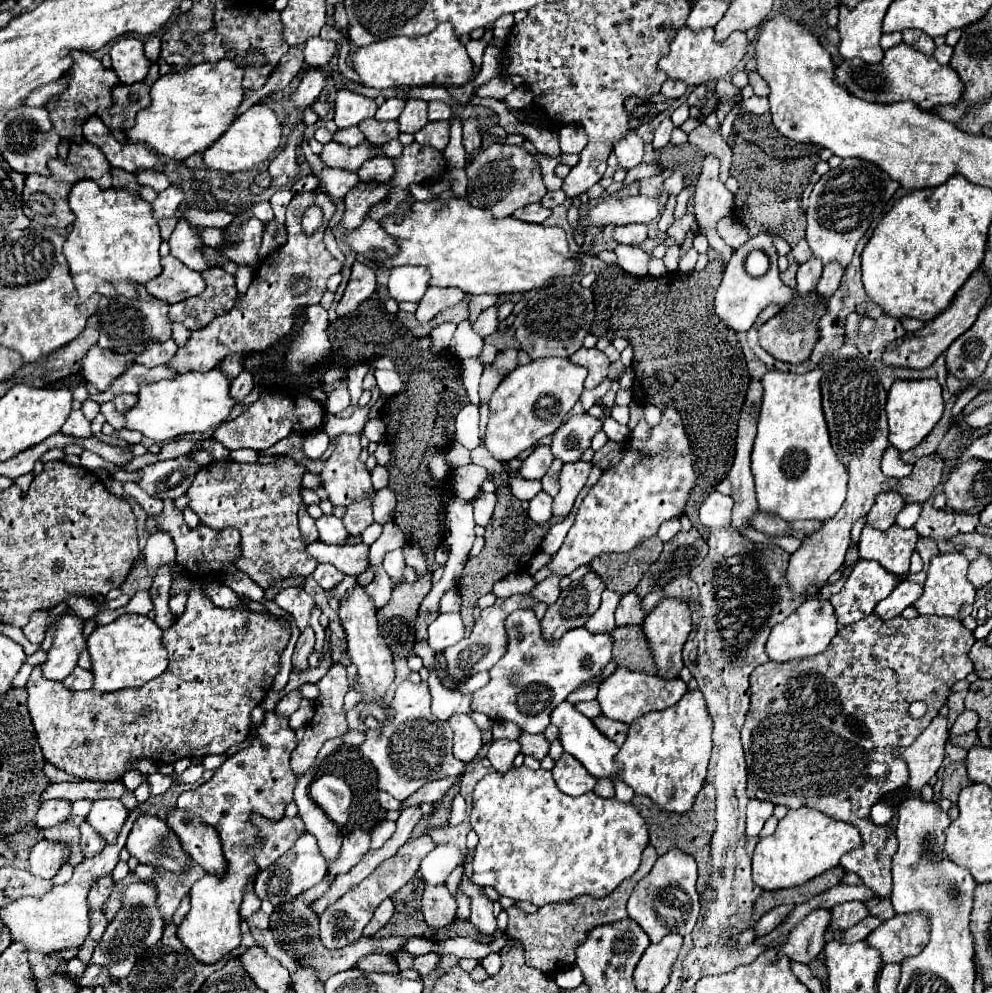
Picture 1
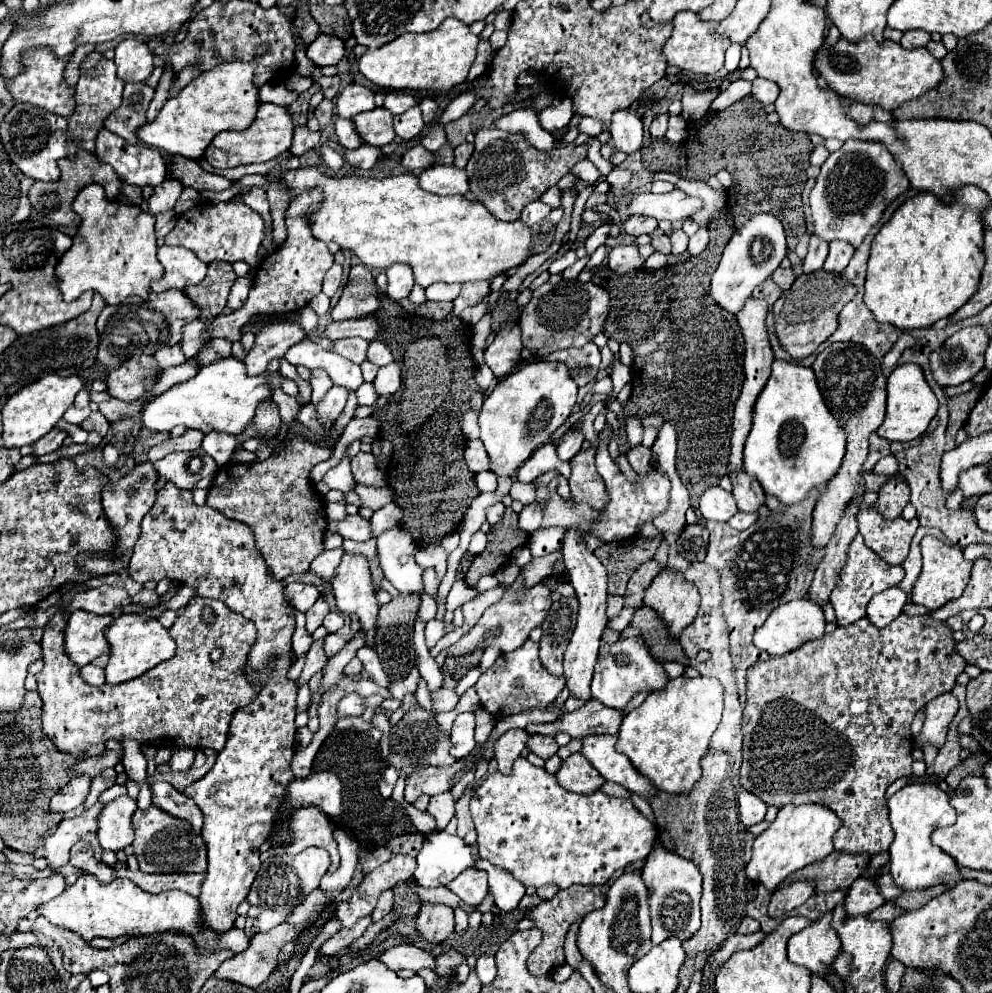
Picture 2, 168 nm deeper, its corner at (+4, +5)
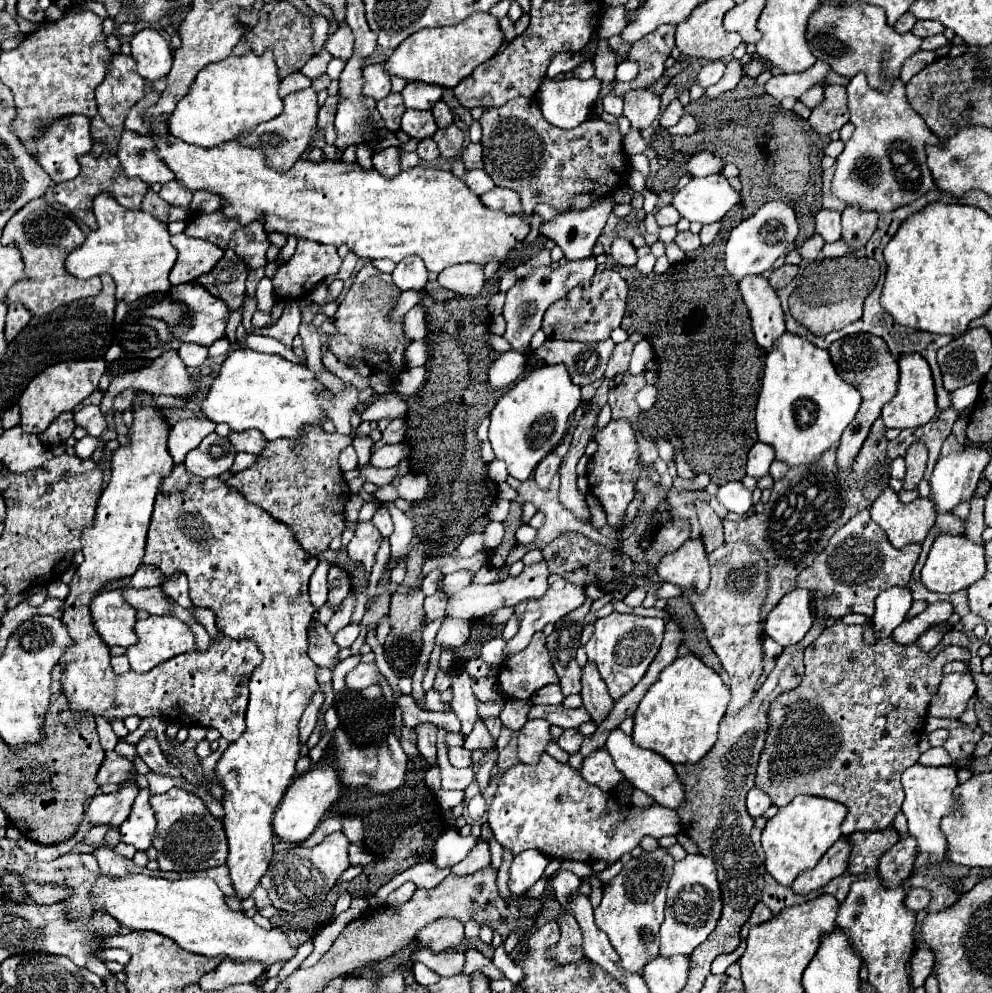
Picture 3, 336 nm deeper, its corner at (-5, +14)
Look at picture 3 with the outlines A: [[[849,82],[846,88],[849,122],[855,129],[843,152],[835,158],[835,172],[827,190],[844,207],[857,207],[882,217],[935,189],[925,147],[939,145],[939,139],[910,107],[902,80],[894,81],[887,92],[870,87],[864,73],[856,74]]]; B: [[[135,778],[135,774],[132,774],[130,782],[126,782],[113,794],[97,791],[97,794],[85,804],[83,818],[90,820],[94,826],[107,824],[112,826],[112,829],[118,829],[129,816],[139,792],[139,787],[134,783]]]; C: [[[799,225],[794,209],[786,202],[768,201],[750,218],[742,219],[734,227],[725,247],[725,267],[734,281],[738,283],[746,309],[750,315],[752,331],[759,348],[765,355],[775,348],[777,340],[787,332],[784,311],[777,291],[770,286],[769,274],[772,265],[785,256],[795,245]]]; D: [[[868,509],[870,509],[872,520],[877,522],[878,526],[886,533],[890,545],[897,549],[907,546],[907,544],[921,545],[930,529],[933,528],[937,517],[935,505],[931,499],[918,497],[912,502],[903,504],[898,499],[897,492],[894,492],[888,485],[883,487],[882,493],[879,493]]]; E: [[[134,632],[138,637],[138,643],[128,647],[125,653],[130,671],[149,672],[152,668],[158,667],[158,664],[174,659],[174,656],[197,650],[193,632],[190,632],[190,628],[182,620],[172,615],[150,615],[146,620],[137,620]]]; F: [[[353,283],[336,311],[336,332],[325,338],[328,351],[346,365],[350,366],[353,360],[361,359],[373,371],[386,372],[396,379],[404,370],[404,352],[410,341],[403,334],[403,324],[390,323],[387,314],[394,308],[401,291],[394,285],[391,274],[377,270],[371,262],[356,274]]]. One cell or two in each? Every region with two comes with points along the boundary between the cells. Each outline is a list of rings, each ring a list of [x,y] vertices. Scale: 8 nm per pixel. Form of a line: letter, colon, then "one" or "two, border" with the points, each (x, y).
A: one
B: one
C: two, border (767, 278), (762, 275), (746, 275), (738, 283)
D: one
E: one
F: one

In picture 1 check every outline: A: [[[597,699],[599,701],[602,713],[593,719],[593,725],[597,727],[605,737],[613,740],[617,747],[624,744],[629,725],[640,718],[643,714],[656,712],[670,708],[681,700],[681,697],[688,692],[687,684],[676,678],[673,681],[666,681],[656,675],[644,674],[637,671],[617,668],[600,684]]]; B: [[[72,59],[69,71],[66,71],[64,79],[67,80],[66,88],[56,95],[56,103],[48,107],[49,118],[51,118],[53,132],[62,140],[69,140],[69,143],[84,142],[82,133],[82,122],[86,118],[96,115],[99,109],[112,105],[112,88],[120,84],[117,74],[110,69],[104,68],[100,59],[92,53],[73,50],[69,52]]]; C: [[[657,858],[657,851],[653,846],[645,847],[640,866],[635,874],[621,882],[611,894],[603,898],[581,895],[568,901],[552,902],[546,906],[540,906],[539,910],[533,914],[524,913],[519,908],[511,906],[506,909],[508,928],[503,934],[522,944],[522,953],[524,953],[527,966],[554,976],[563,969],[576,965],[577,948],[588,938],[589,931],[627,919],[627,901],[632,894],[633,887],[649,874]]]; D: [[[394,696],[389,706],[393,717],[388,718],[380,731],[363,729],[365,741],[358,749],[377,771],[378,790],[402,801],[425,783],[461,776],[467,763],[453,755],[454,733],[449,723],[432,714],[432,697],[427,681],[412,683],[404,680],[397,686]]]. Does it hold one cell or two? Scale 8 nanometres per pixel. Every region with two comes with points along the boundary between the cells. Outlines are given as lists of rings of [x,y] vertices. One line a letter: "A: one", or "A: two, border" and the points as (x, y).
A: two, border (602, 712), (606, 717), (629, 724)
B: one
C: one
D: one

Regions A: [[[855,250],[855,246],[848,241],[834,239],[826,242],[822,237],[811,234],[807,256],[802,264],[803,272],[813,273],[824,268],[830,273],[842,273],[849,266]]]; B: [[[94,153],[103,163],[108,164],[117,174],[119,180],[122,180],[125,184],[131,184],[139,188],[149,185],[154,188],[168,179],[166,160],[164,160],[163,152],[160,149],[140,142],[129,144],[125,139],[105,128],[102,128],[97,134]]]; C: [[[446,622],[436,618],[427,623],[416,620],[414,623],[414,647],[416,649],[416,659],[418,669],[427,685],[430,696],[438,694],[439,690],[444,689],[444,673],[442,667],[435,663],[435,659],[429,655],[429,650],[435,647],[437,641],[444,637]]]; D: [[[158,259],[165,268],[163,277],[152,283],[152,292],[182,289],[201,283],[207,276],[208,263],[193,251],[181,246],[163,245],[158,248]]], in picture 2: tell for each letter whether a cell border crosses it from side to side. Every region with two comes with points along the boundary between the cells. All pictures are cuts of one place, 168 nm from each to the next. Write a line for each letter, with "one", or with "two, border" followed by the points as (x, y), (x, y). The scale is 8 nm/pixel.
A: two, border (828, 242), (827, 255), (822, 264), (823, 267)
B: one
C: two, border (426, 623), (423, 629), (423, 636), (425, 645), (429, 649)
D: one

